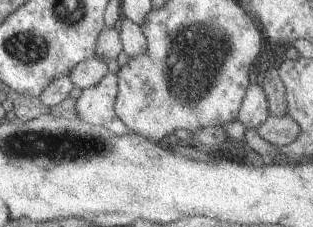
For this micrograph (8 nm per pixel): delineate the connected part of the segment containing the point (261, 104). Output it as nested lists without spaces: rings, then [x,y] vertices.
[[[257,83],[246,89],[240,112],[236,117],[247,129],[257,129],[270,116],[268,97]]]

